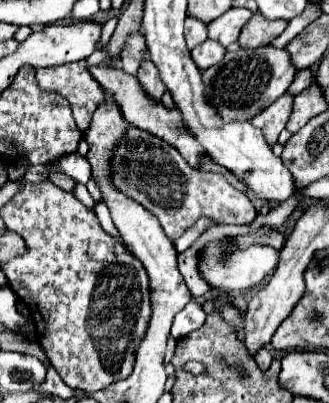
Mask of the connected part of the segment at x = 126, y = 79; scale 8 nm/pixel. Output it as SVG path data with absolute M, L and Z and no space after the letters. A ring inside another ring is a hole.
M89 67L89 71L95 75L95 79L99 81L99 85L113 93L121 103L121 111L127 115L127 121L139 129L145 129L157 137L161 137L163 141L167 141L169 145L177 147L177 151L181 151L181 155L185 155L185 159L189 161L191 167L197 169L199 165L199 155L203 153L203 147L199 147L199 143L193 139L193 135L189 135L187 127L183 125L183 119L181 119L181 113L177 109L171 109L171 111L165 111L165 107L161 103L153 103L151 99L147 99L147 95L141 91L139 83L137 83L137 77L133 75L125 75L125 71L121 69L109 69L109 67Z

